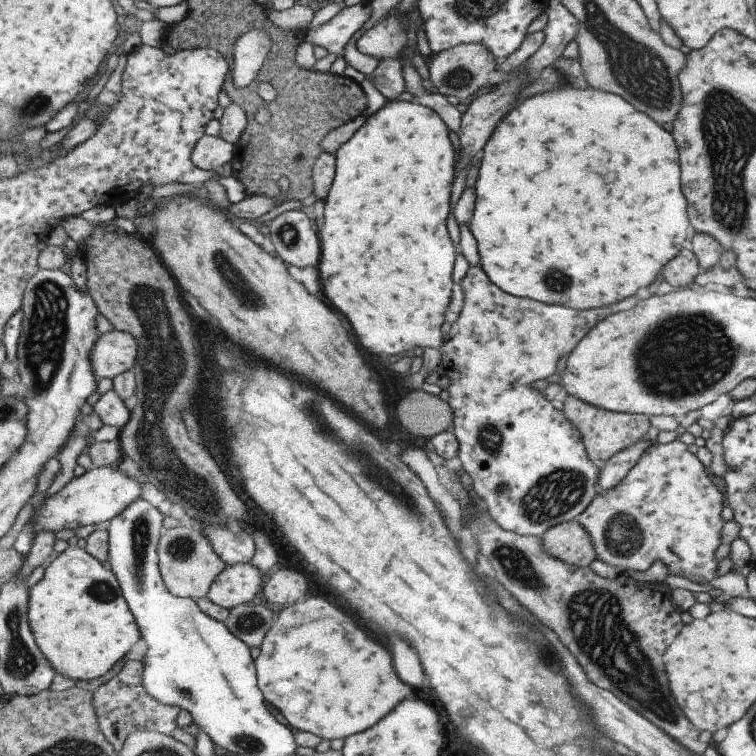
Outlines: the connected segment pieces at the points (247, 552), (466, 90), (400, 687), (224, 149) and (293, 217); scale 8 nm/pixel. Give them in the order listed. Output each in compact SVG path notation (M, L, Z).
M202 523L201 530L212 542L212 546L219 554L220 558L229 566L237 564L248 564L255 556L255 540L251 534L243 532L237 534L228 527L213 526L207 527Z
M461 44L441 52L430 60L430 83L435 92L465 100L475 96L481 88L491 84L496 78L498 60L482 45Z
M321 596L297 602L279 612L276 624L264 638L256 658L256 672L266 701L287 719L292 729L309 732L325 740L345 740L351 734L366 732L393 712L403 700L413 698L413 688L399 678L391 652L371 638L345 610Z
M203 136L196 145L192 162L203 171L220 172L236 156L235 146L217 136Z
M307 209L283 212L269 222L268 228L277 255L285 263L298 268L319 264L321 242Z

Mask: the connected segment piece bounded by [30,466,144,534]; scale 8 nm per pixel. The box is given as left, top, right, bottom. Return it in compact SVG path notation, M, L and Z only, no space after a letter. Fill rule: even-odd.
M117 466L94 468L83 476L75 477L61 492L43 499L32 512L30 521L35 524L35 530L37 530L35 534L39 532L56 534L61 530L77 530L89 524L95 526L95 524L110 522L141 499L143 485L139 480L117 470Z

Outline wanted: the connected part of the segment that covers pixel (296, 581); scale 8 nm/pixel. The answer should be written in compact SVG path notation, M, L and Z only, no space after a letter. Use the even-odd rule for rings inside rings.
M281 568L279 572L272 574L264 584L264 596L268 602L275 606L287 606L299 600L299 596L305 596L309 590L307 578L297 570L291 568Z

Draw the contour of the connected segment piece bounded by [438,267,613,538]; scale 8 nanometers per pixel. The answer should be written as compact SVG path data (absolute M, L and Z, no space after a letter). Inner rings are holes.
M471 267L461 286L466 306L461 319L451 325L449 340L439 349L443 359L438 367L439 373L451 382L447 388L451 394L448 404L455 415L453 432L460 443L458 457L476 494L503 529L543 538L551 528L585 513L603 492L598 484L602 465L589 459L577 428L541 391L535 390L534 384L557 373L561 356L567 358L593 328L613 313L609 306L579 312L515 297L498 288L482 267Z

